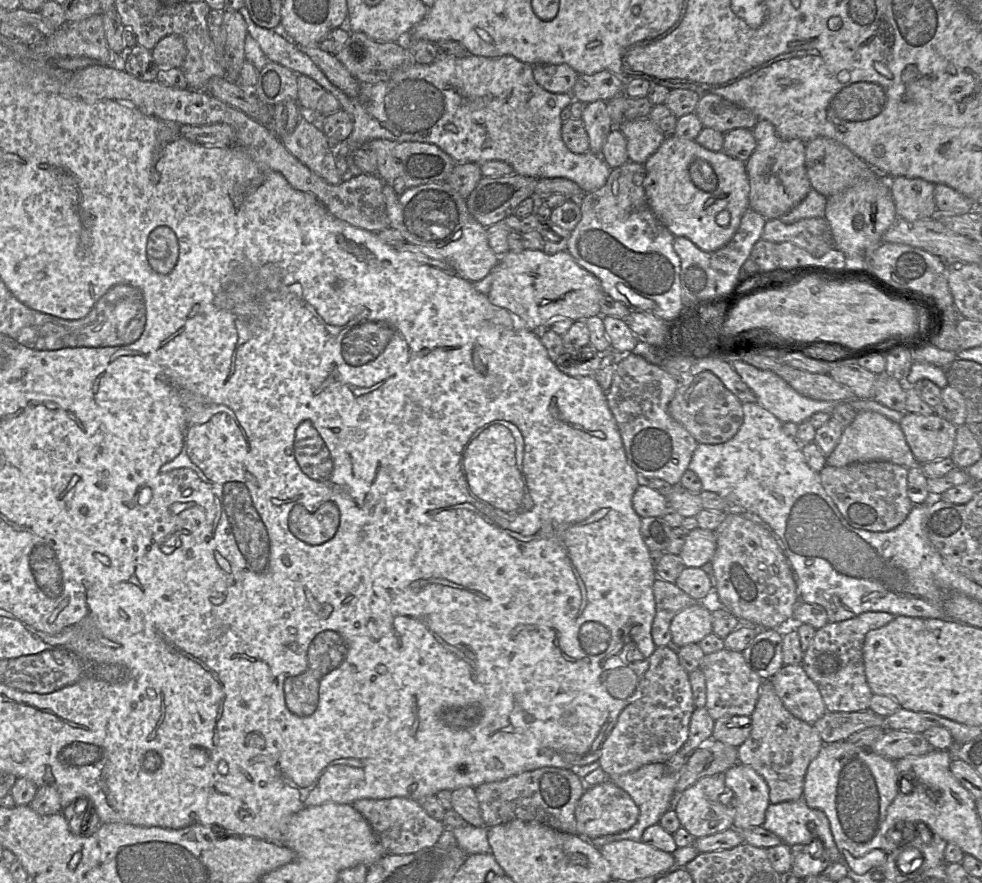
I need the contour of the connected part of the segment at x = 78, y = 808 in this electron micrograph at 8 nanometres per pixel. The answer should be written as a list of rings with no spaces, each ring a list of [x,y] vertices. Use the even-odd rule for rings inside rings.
[[[84,797],[71,802],[61,813],[67,821],[69,830],[77,836],[91,836],[101,825],[92,803]]]

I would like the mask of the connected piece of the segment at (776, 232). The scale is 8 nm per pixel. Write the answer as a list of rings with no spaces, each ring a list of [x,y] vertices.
[[[825,217],[805,218],[791,224],[786,224],[778,218],[767,220],[762,240],[773,243],[790,242],[814,257],[821,257],[835,247]]]

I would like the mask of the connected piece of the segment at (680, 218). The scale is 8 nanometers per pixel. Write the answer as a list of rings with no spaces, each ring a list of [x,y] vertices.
[[[669,134],[644,164],[648,205],[673,236],[686,237],[699,249],[714,252],[731,240],[749,208],[745,163],[723,151],[710,151],[695,140]]]

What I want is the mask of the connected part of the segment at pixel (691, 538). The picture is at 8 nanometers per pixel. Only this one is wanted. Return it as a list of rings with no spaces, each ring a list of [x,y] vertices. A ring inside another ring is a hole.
[[[697,527],[688,533],[679,556],[686,567],[702,567],[712,561],[716,546],[715,532]]]

